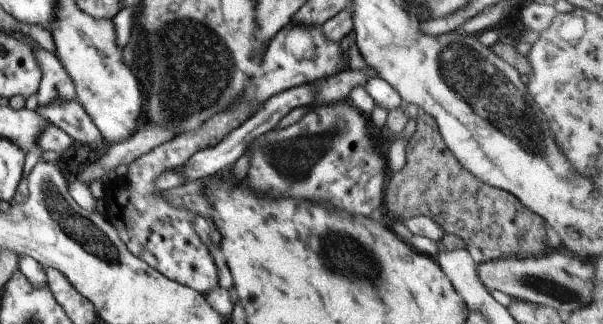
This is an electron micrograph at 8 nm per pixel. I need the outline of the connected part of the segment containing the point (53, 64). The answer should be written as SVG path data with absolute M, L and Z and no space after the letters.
M38 46L34 56L42 70L42 80L38 91L38 106L48 106L56 100L74 102L77 100L75 84L56 55Z

